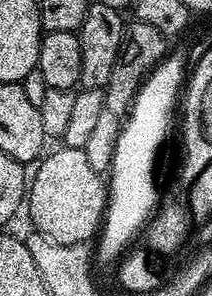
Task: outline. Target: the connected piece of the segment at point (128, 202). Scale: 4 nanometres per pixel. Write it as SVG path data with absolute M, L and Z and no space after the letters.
M179 48L168 53L141 85L136 101L130 108L121 127L119 142L116 143L115 158L109 171L107 182L107 203L105 219L102 221L95 248L95 262L105 268L108 264L118 263L133 238L140 235L159 204L159 188L155 186L155 162L157 154L167 138L175 106L187 78L189 61Z

